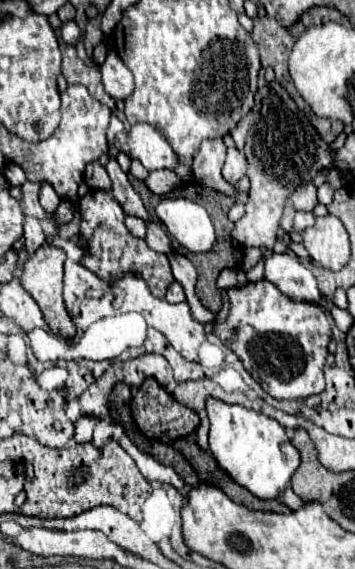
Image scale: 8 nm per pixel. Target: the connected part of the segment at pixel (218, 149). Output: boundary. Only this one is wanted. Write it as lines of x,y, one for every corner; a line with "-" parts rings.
213,138
213,140
205,140
199,148
199,152
195,154
193,158
193,176
209,186
209,188
215,188
217,192
221,194
227,194
229,198
237,198
237,190
235,186
227,184
221,176
221,166
223,166
223,160
225,160
225,144
223,144
223,138

